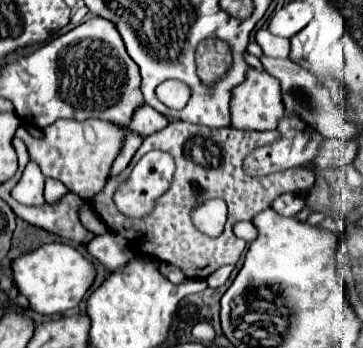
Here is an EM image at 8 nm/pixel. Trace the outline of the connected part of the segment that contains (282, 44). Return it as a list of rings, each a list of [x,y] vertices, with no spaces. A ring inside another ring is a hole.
[[[265,27],[257,31],[255,43],[263,49],[263,55],[267,57],[289,57],[289,39],[275,37]]]

